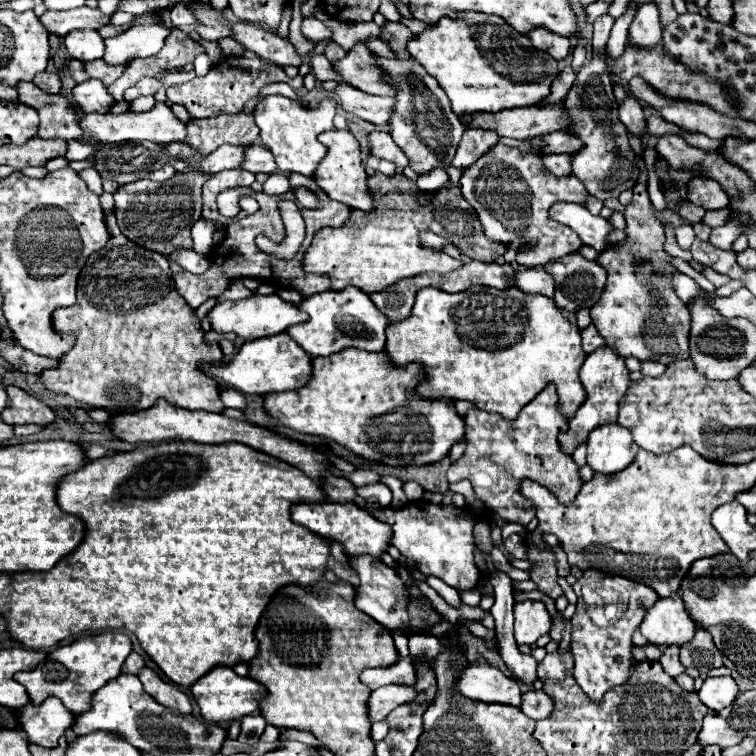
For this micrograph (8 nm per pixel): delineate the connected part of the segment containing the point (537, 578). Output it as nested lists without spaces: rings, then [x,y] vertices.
[[[525,544],[527,548],[527,560],[533,560],[533,566],[529,570],[529,578],[537,584],[537,590],[547,594],[551,600],[557,600],[563,590],[557,584],[557,558],[551,548],[541,550],[535,544]]]

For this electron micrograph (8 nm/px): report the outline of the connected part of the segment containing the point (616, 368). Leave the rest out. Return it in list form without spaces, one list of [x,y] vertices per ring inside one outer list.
[[[603,346],[595,350],[593,354],[587,356],[585,364],[581,366],[581,382],[585,388],[585,402],[577,408],[575,416],[569,420],[569,430],[559,436],[559,444],[567,454],[573,454],[573,450],[587,440],[589,432],[601,424],[615,422],[617,420],[617,410],[619,410],[619,400],[625,396],[629,388],[629,370],[625,366],[625,358],[619,356],[613,348]]]

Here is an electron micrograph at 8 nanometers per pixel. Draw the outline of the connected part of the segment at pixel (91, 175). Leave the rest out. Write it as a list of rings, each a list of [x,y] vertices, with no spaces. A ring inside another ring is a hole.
[[[81,170],[81,172],[79,172],[79,176],[87,182],[87,186],[89,186],[93,192],[97,192],[97,194],[101,194],[101,192],[103,192],[101,178],[99,178],[99,174],[97,174],[95,170]]]

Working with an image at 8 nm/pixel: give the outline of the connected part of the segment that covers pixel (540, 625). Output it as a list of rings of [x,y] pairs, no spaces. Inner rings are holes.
[[[525,600],[515,604],[515,640],[517,644],[535,644],[539,636],[551,630],[551,614],[543,602]]]

